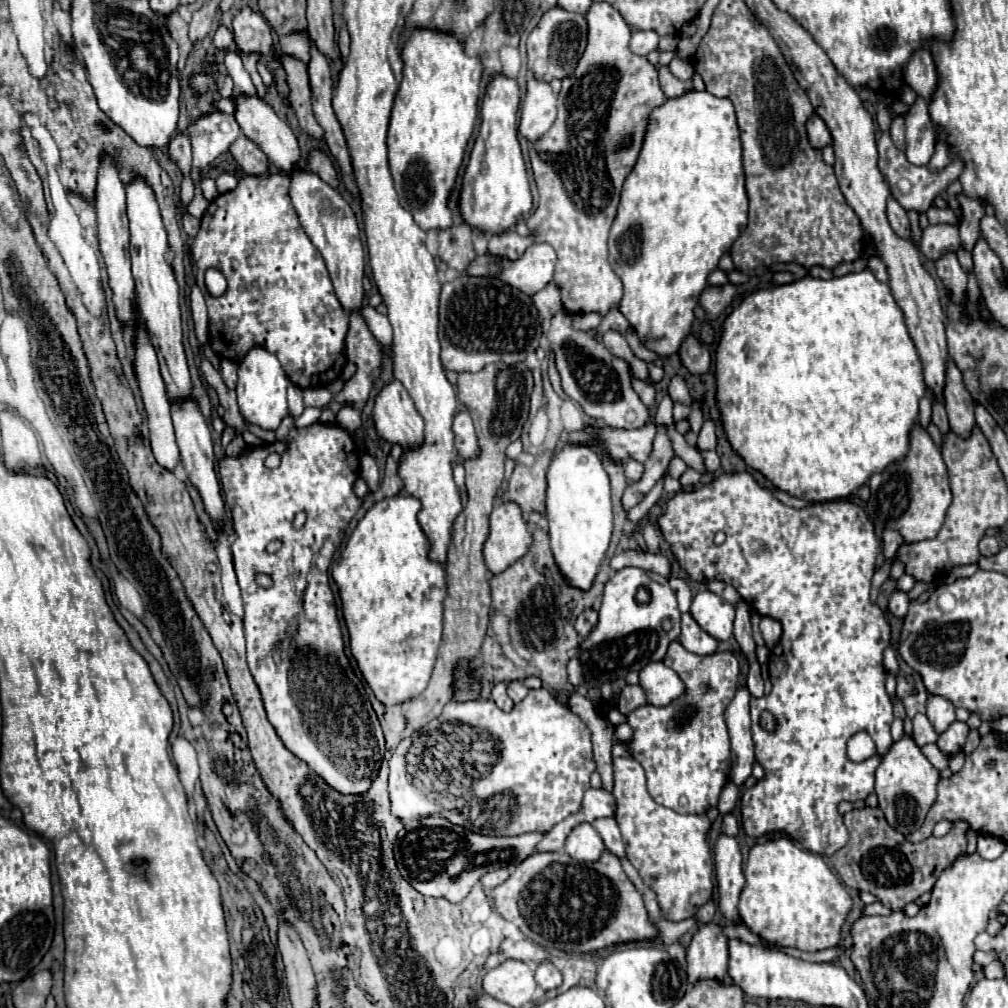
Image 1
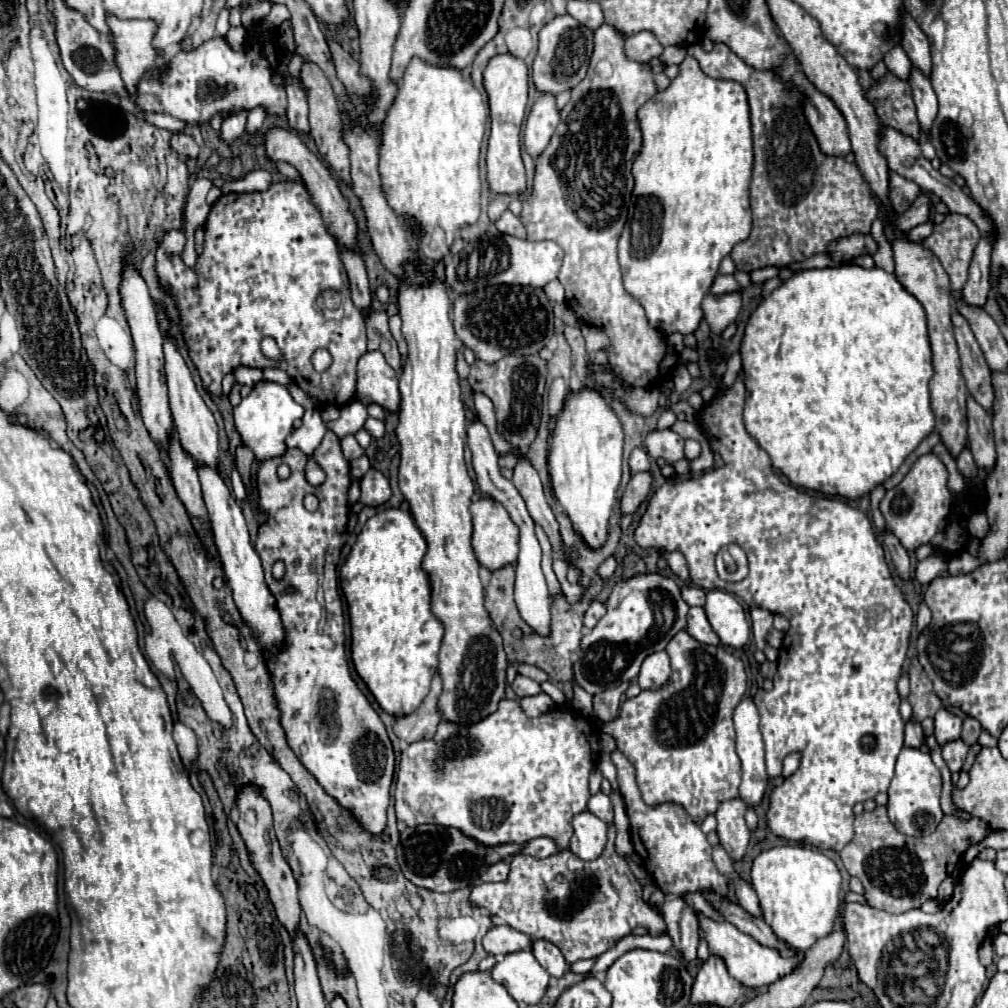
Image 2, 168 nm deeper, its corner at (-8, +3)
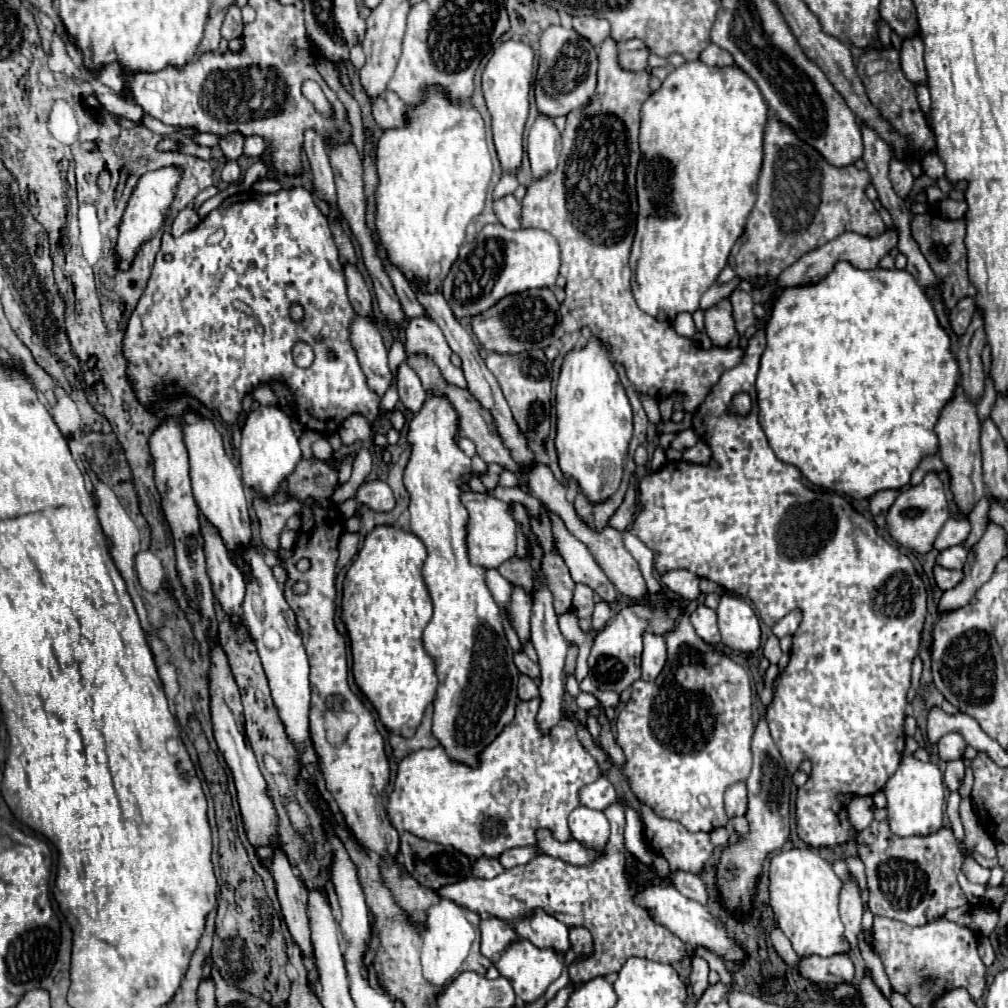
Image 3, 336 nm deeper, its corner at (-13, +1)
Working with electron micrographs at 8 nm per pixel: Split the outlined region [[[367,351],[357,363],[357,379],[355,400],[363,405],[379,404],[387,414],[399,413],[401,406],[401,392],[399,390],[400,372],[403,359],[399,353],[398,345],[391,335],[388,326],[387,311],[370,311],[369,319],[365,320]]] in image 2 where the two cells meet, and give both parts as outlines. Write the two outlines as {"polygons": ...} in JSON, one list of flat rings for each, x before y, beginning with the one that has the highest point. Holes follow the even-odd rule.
{"polygons":[[[370,311,369,319,365,321,367,351,381,352,387,364,400,374,403,359,399,353,398,345,391,335,387,311]],[[368,351,357,363,355,400,363,405,379,404,387,414,399,413,400,375,387,364,381,352]]]}

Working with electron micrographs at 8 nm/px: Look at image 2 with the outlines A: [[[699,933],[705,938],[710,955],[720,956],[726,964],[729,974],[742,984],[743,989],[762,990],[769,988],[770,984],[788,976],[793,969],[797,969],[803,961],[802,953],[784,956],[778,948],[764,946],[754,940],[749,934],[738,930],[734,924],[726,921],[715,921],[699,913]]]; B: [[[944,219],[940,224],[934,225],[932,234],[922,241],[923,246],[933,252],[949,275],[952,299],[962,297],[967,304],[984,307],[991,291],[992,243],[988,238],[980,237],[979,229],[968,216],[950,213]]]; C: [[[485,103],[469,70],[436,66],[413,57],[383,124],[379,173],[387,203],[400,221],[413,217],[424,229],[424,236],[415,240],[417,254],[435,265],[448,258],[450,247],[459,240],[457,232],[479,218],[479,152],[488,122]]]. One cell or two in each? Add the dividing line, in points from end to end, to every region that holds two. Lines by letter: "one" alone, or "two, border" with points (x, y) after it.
A: one
B: two, border (980, 237), (972, 249), (966, 279), (961, 290), (962, 296)
C: one

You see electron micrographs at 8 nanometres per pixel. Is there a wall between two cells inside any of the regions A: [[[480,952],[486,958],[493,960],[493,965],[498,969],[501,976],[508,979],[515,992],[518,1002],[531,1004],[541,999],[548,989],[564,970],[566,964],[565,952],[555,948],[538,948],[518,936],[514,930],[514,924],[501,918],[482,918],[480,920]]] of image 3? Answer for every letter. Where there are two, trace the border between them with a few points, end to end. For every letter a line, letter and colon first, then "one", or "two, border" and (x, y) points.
A: two, border (518, 936), (505, 948), (494, 960)

